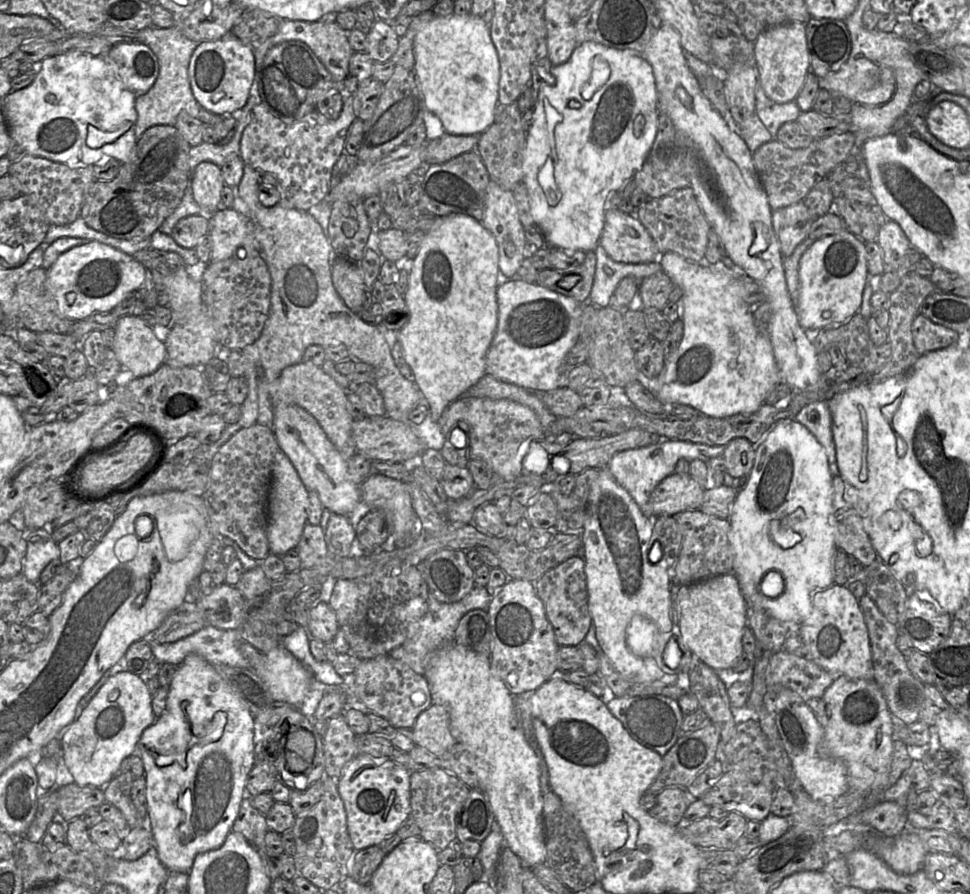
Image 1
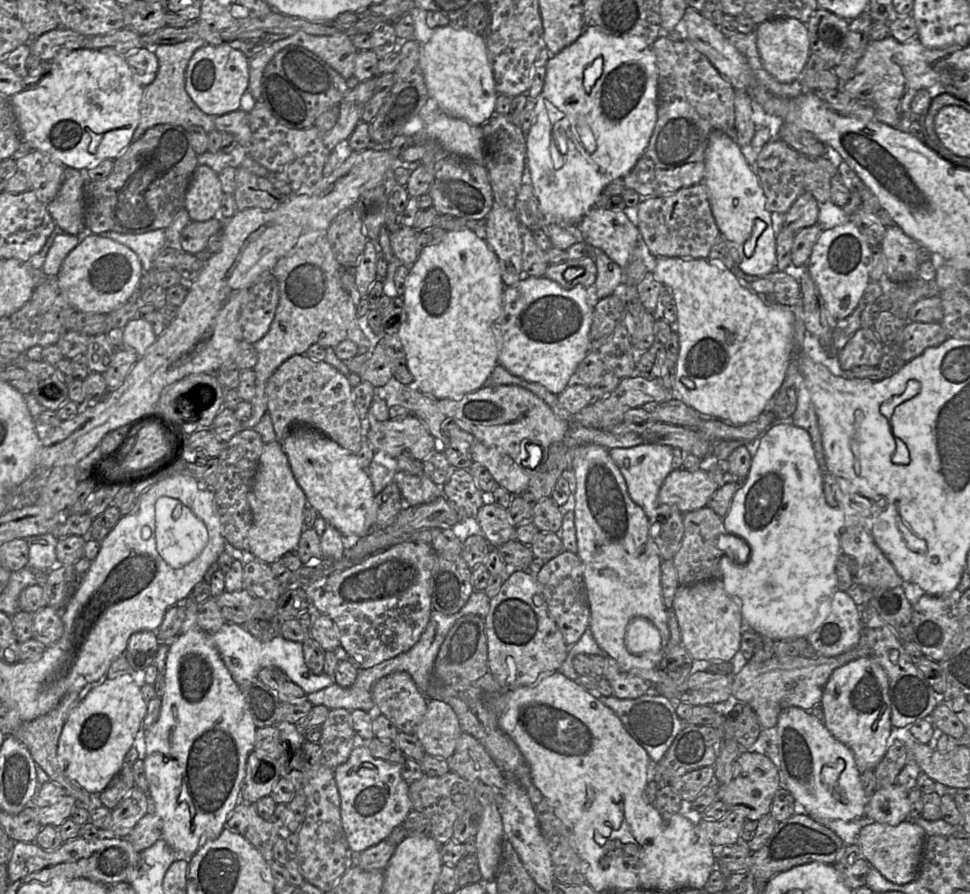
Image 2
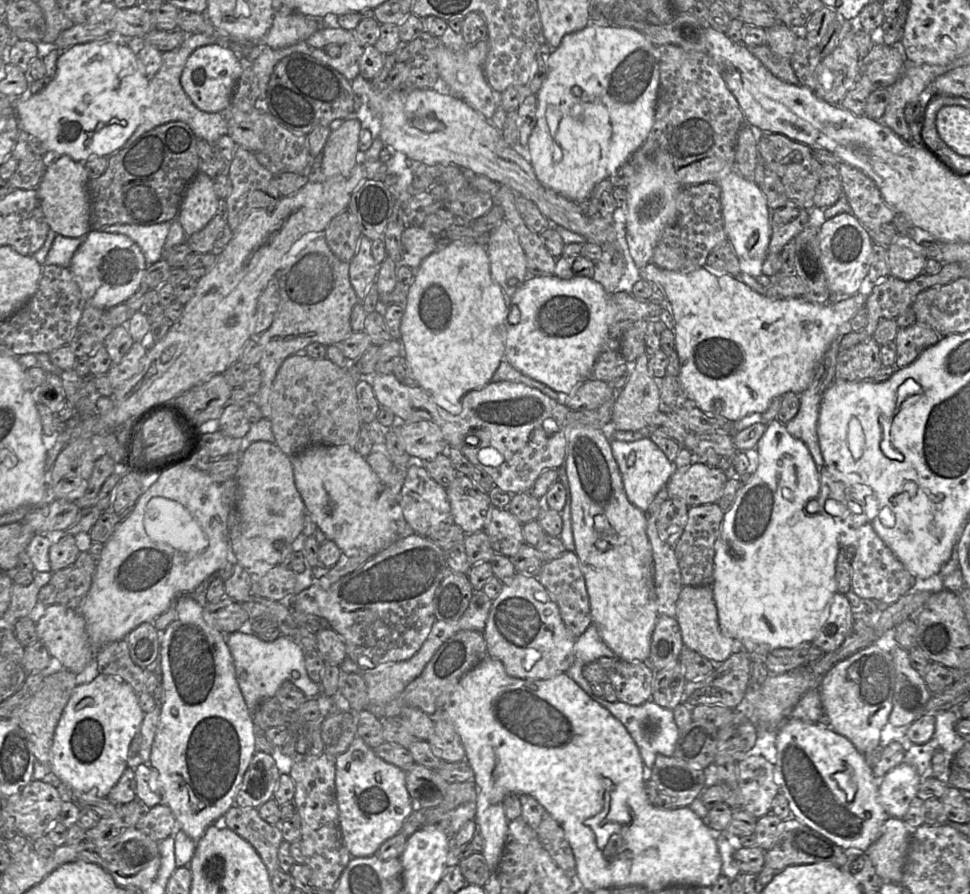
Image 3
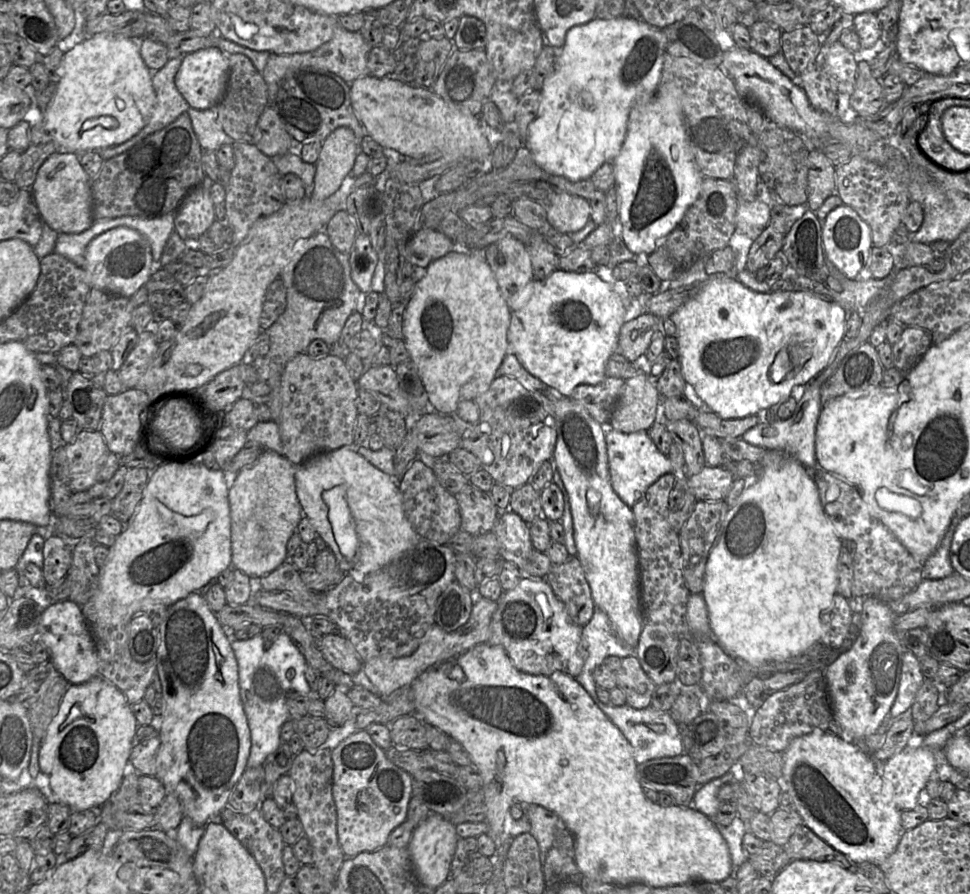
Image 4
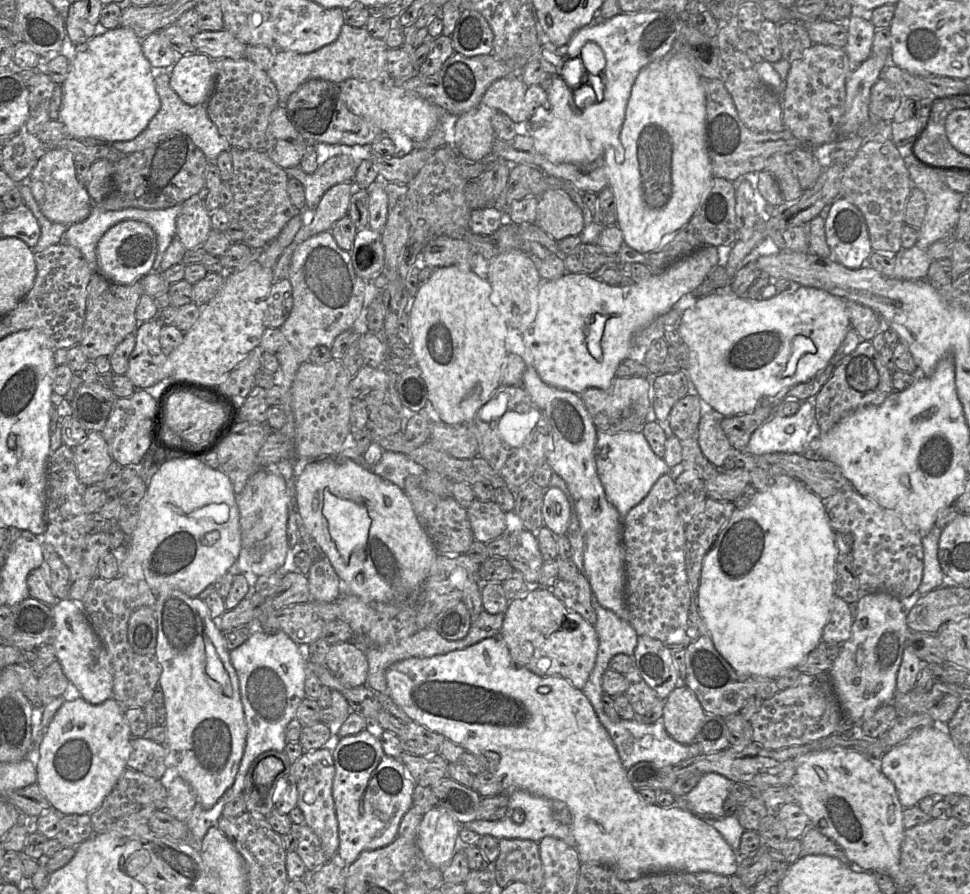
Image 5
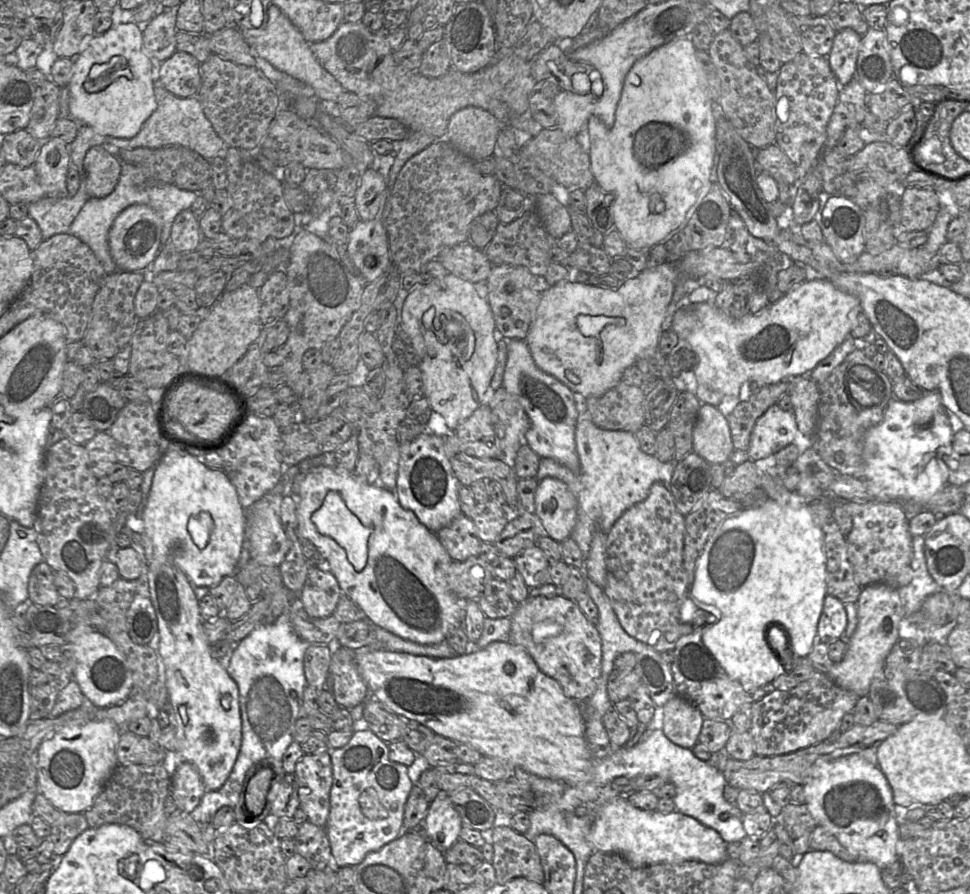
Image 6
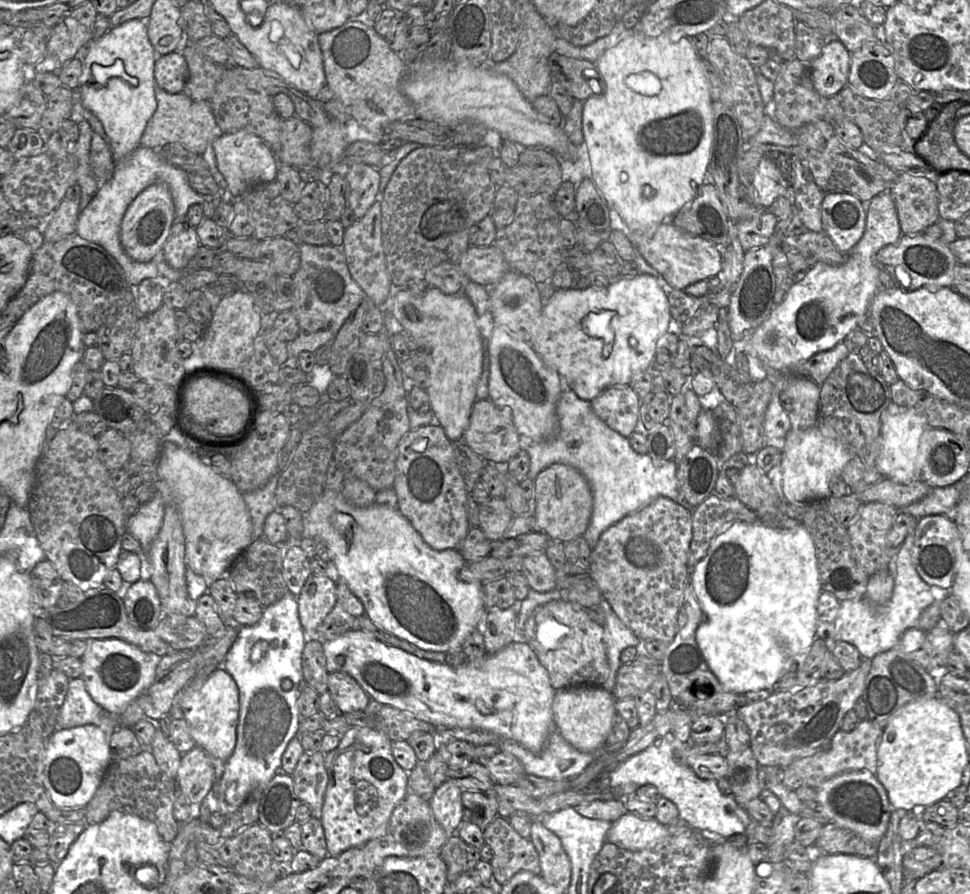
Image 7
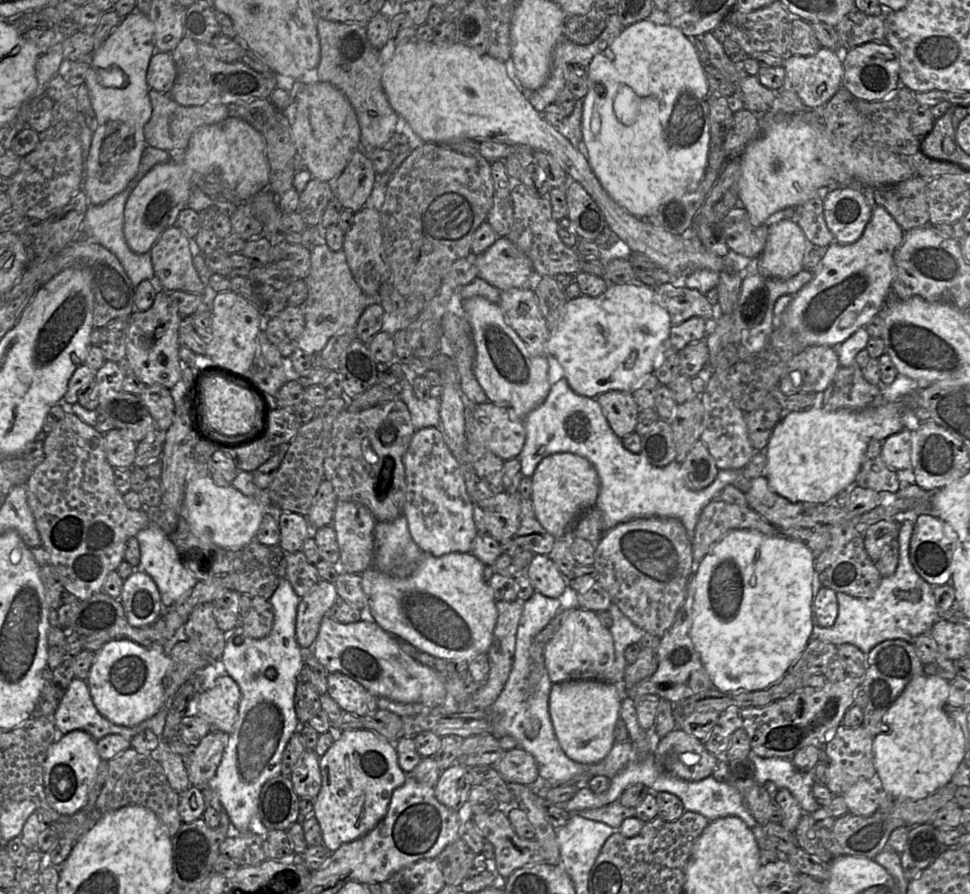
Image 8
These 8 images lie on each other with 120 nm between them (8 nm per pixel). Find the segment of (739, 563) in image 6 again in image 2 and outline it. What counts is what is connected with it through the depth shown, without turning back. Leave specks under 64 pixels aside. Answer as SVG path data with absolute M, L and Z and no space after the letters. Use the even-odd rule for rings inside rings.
M776 419L773 426L760 435L749 473L739 484L723 518L726 531L749 545L749 558L742 564L726 554L720 559L720 579L726 592L740 601L746 628L774 641L807 637L821 603L831 600L838 590L835 568L842 553L840 538L844 524L843 510L826 502L823 473L815 458L810 434L791 420L779 420Z

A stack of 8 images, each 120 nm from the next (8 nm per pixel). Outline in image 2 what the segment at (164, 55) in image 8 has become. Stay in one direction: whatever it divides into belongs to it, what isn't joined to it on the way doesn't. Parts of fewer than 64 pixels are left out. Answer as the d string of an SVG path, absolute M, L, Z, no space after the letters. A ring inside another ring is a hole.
M206 44L192 55L186 68L185 89L206 114L220 116L240 109L242 95L249 86L249 60L227 45Z

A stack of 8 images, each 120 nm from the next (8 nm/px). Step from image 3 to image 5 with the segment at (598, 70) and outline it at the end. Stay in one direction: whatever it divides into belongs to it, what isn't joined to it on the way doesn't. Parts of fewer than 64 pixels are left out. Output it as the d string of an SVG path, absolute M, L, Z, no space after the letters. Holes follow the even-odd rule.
M660 11L621 13L610 19L604 19L600 24L589 24L578 29L567 43L566 62L569 64L574 61L576 62L575 68L581 69L581 65L586 68L580 57L582 48L587 43L595 43L600 47L605 57L605 68L600 75L604 85L603 100L601 102L595 101L582 110L578 110L573 102L574 91L569 87L568 81L563 78L562 74L561 76L554 76L551 87L547 91L548 119L530 120L529 118L524 126L520 126L521 131L526 132L533 138L535 149L553 163L584 164L602 158L608 146L615 146L617 148L616 162L622 163L624 151L619 144L619 134L624 122L632 85L642 68L671 53L674 41L682 26L682 17L684 16Z

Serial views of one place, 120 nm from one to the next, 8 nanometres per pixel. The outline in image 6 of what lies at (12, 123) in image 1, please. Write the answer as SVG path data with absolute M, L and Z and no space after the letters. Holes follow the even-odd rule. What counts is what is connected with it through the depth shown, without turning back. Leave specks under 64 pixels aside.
M121 20L101 35L92 36L74 58L73 75L68 85L72 117L102 135L132 138L157 108L152 77L152 62L143 44L143 25Z

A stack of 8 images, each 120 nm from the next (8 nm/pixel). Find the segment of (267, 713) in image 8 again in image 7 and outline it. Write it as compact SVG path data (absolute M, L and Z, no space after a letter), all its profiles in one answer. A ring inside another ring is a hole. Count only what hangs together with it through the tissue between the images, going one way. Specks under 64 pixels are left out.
M289 591L280 600L265 607L255 625L238 627L237 638L224 660L224 669L238 687L237 740L232 755L224 765L221 779L212 786L217 798L217 811L224 816L235 812L254 790L264 788L281 771L281 759L288 743L299 736L297 698L306 684L302 652L307 638L299 620L297 597ZM259 641L266 642L268 650L258 663L252 663L250 652Z

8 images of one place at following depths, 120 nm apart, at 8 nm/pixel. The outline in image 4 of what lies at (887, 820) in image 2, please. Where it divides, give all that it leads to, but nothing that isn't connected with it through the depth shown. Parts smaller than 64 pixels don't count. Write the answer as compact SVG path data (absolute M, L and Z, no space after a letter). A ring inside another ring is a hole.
M907 746L882 764L881 775L890 784L899 811L912 810L920 804L920 792L937 771L942 754L923 746Z

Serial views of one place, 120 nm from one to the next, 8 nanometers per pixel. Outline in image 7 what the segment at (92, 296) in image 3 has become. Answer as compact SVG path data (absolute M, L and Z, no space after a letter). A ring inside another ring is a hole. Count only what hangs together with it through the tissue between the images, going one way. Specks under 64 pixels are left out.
M163 183L148 186L129 204L123 216L120 242L124 251L135 261L151 261L158 253L161 253L174 221L174 203L168 187Z

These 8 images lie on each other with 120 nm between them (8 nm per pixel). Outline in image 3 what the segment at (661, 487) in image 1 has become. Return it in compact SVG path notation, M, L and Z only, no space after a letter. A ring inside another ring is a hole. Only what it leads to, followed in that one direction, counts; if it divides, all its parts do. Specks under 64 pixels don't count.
M695 459L689 467L675 469L665 487L669 498L678 498L691 507L717 503L727 481L721 469Z

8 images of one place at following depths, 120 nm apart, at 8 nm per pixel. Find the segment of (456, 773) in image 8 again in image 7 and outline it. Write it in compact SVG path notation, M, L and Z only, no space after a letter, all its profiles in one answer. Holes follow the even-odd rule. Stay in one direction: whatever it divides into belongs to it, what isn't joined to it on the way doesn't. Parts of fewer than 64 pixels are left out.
M446 779L440 786L435 788L430 799L430 807L434 818L448 836L455 834L462 822L462 790L451 780Z

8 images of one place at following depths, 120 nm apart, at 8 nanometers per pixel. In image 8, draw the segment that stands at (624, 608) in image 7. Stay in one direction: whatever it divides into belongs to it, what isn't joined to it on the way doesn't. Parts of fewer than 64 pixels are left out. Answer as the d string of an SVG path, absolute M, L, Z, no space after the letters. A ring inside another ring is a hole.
M670 517L636 518L606 531L595 545L594 564L597 583L610 595L612 604L637 627L661 638L672 626L686 596L694 572L691 538L680 520Z

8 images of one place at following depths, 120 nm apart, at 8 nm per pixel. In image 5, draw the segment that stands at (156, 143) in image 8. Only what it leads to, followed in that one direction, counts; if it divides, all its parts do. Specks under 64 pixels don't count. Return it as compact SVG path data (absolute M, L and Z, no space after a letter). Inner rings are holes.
M170 69L167 72L157 74L154 78L156 91L160 98L160 109L149 121L147 127L135 138L128 141L112 141L108 146L121 151L124 154L131 154L155 143L165 133L178 130L188 135L194 144L204 153L208 161L214 162L223 151L231 147L229 142L222 137L217 126L209 118L206 105L188 105L184 103L170 86Z

